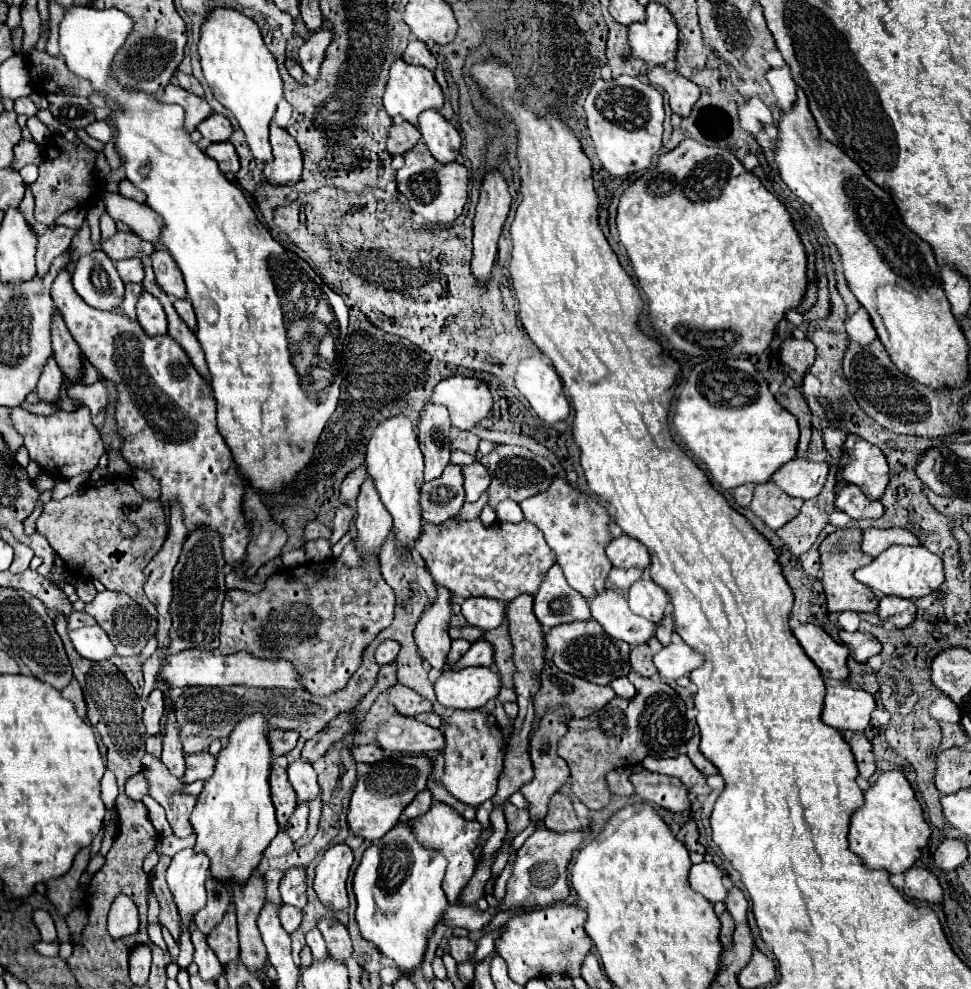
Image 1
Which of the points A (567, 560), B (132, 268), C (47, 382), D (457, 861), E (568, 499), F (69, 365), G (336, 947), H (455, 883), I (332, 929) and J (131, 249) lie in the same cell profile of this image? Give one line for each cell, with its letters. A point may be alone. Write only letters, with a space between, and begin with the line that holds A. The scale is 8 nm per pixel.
A E
B
C
D H
F
G I
J

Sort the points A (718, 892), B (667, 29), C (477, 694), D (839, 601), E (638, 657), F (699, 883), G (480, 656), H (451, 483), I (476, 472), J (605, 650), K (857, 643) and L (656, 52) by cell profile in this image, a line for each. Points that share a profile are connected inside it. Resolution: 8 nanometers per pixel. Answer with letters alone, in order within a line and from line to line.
A F
B L
C
D
E
G
H
I
J
K

